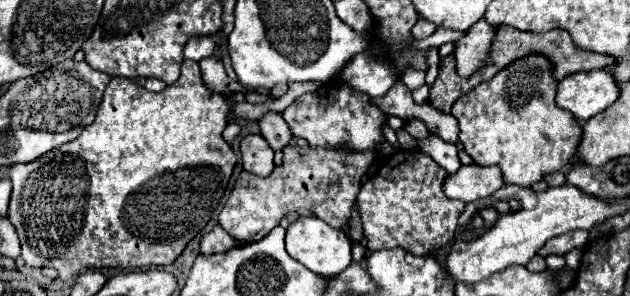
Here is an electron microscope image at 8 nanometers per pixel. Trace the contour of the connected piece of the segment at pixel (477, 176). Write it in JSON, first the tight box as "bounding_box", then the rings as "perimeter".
{"bounding_box":[442,166,502,204],"perimeter":[[[462,166],[456,174],[448,174],[442,190],[452,200],[462,200],[464,204],[470,204],[478,198],[494,194],[498,188],[502,188],[500,180],[500,168],[496,166]]]}

